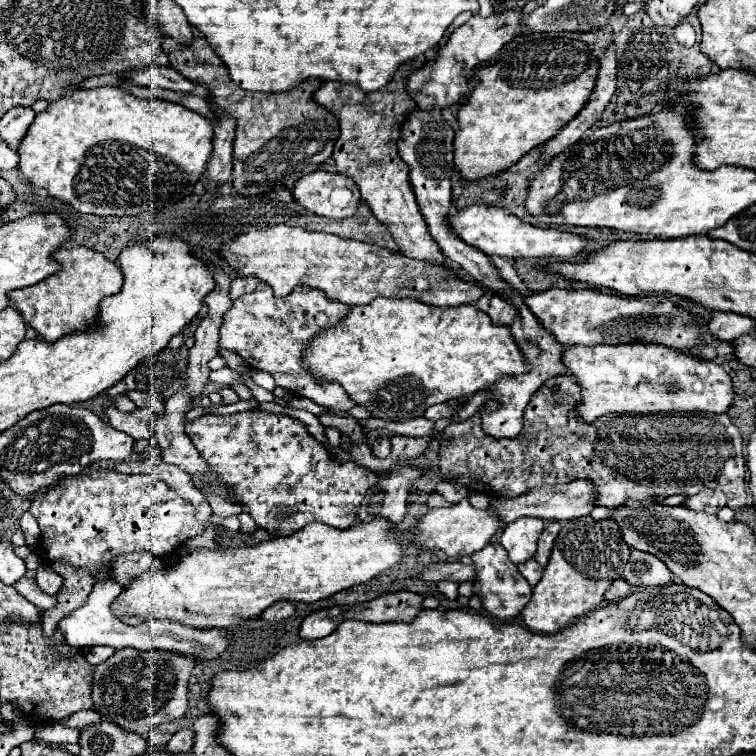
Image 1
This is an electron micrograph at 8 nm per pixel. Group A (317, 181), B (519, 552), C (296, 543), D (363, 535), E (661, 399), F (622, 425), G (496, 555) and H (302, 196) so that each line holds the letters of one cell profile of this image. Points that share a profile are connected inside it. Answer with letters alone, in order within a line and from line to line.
A H
B
C D
E
F
G

